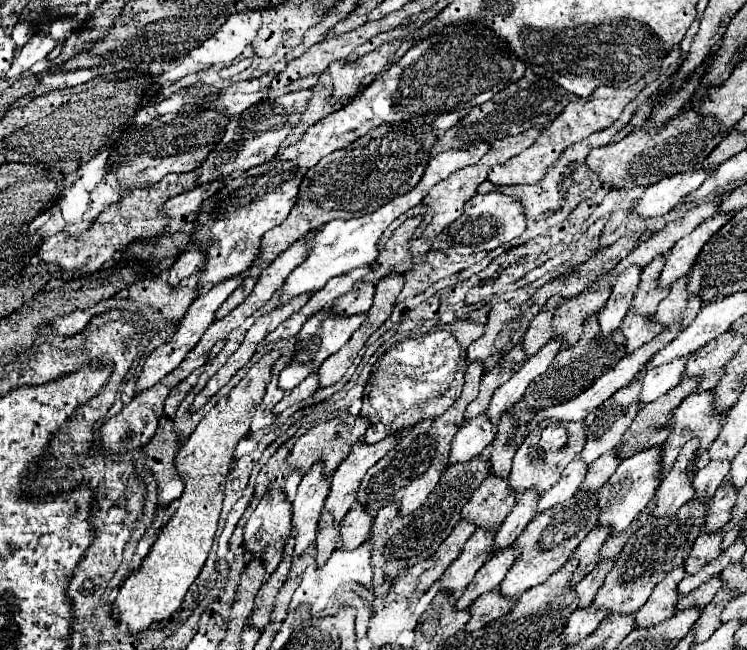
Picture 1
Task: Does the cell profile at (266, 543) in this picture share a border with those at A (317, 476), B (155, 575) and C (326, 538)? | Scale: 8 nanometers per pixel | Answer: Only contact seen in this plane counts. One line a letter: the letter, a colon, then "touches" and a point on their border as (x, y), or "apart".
A: touches (291, 519)
B: apart
C: apart

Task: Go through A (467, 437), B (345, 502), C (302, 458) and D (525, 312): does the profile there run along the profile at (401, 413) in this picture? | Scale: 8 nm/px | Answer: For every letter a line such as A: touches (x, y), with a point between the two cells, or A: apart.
A: apart
B: touches (382, 439)
C: touches (367, 427)
D: touches (474, 341)

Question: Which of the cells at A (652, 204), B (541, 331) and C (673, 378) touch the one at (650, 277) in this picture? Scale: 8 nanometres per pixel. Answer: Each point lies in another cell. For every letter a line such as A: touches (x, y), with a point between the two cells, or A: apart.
A: apart
B: apart
C: apart

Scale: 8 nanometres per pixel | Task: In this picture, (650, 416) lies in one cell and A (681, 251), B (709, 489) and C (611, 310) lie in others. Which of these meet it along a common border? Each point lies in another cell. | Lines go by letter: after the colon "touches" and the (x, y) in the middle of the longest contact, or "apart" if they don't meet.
A: apart
B: apart
C: apart

